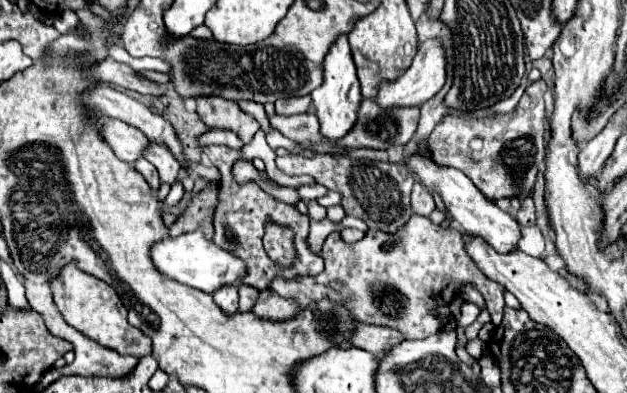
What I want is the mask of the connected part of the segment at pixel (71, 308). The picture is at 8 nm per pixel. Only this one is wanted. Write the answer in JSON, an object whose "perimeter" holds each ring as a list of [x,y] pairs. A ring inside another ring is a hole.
{"perimeter":[[[67,264],[59,276],[51,280],[55,306],[61,312],[63,320],[79,330],[81,334],[89,336],[91,340],[97,340],[101,346],[117,350],[119,354],[131,354],[135,358],[143,358],[151,354],[151,338],[147,338],[141,330],[133,328],[127,322],[127,310],[123,302],[119,300],[117,292],[109,288],[99,278],[81,272],[75,264]]]}

